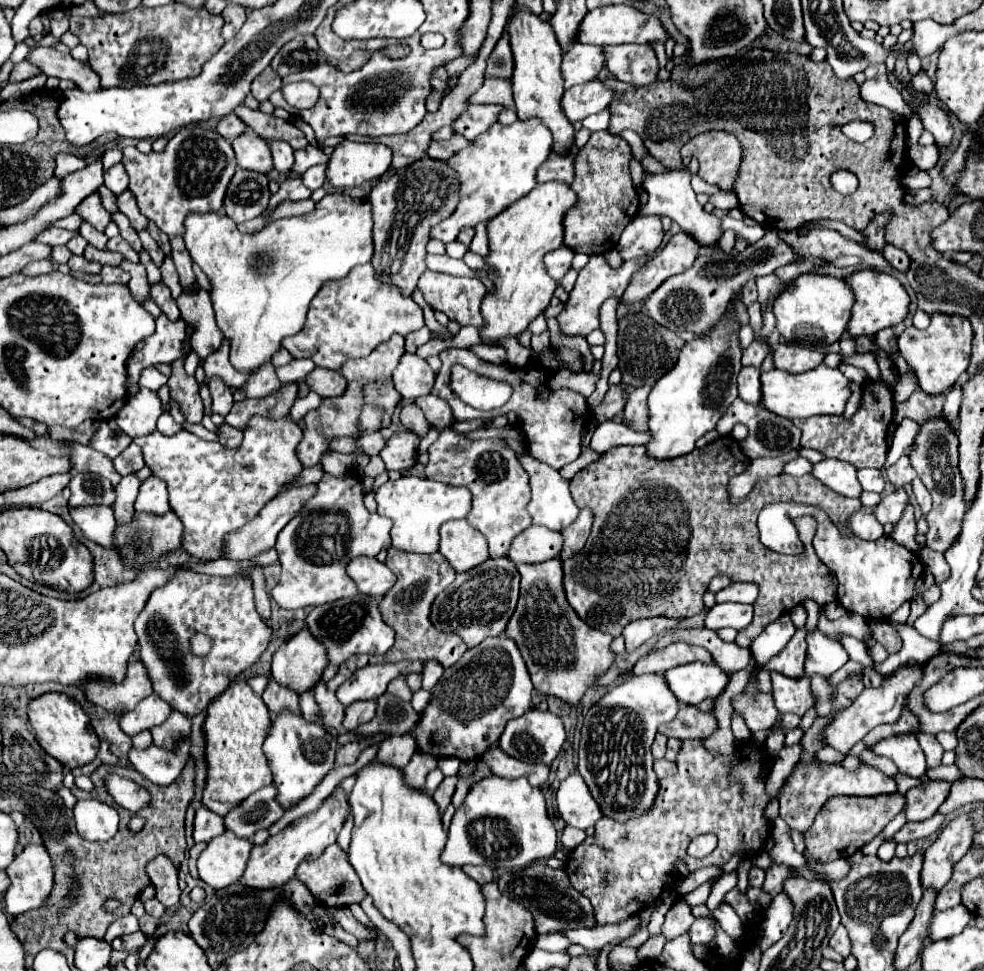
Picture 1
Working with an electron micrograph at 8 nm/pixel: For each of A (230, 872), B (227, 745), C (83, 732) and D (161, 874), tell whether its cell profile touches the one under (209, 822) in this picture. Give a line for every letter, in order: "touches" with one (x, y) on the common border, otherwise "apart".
A: touches (217, 836)
B: touches (212, 810)
C: apart
D: apart

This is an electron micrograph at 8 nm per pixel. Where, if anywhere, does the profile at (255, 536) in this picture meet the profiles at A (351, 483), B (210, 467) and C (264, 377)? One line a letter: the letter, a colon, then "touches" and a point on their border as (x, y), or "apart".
A: touches (296, 515)
B: touches (248, 521)
C: apart

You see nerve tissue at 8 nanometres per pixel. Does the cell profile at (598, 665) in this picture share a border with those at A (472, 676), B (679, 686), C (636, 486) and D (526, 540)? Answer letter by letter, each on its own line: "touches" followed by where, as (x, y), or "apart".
A: touches (522, 658)
B: apart
C: touches (573, 608)
D: touches (538, 564)

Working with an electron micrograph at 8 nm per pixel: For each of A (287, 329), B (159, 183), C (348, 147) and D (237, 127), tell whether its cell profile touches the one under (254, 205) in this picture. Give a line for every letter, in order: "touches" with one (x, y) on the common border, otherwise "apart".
A: touches (229, 217)
B: touches (227, 189)
C: apart
D: apart

